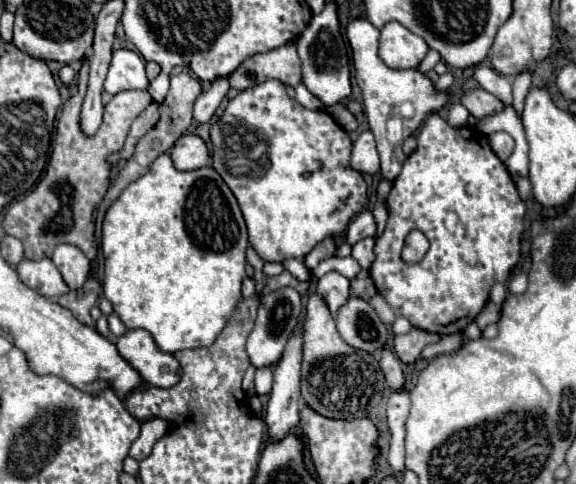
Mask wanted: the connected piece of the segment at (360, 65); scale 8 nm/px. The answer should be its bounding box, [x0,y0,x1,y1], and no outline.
[346,17,448,181]

